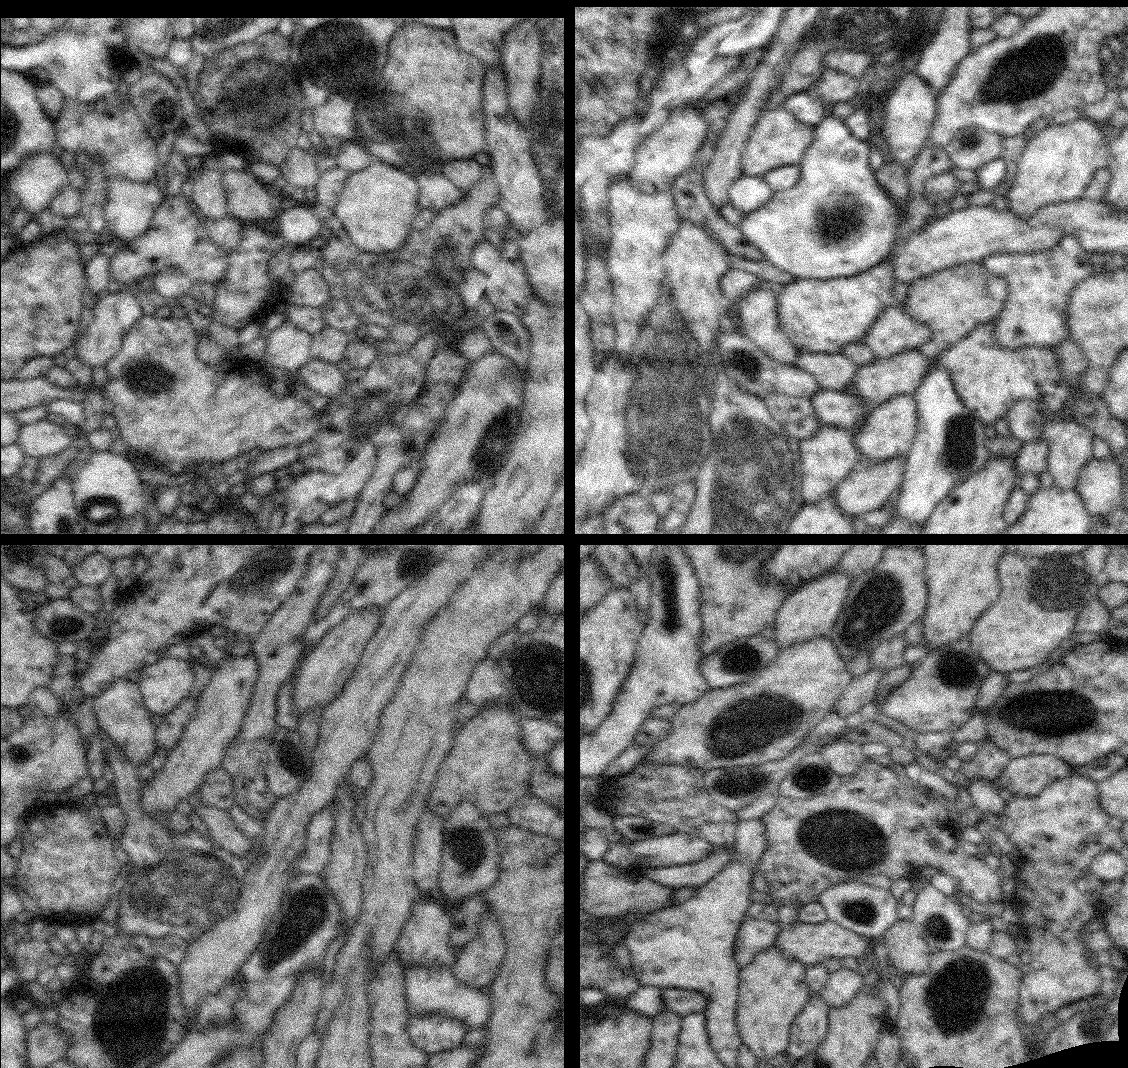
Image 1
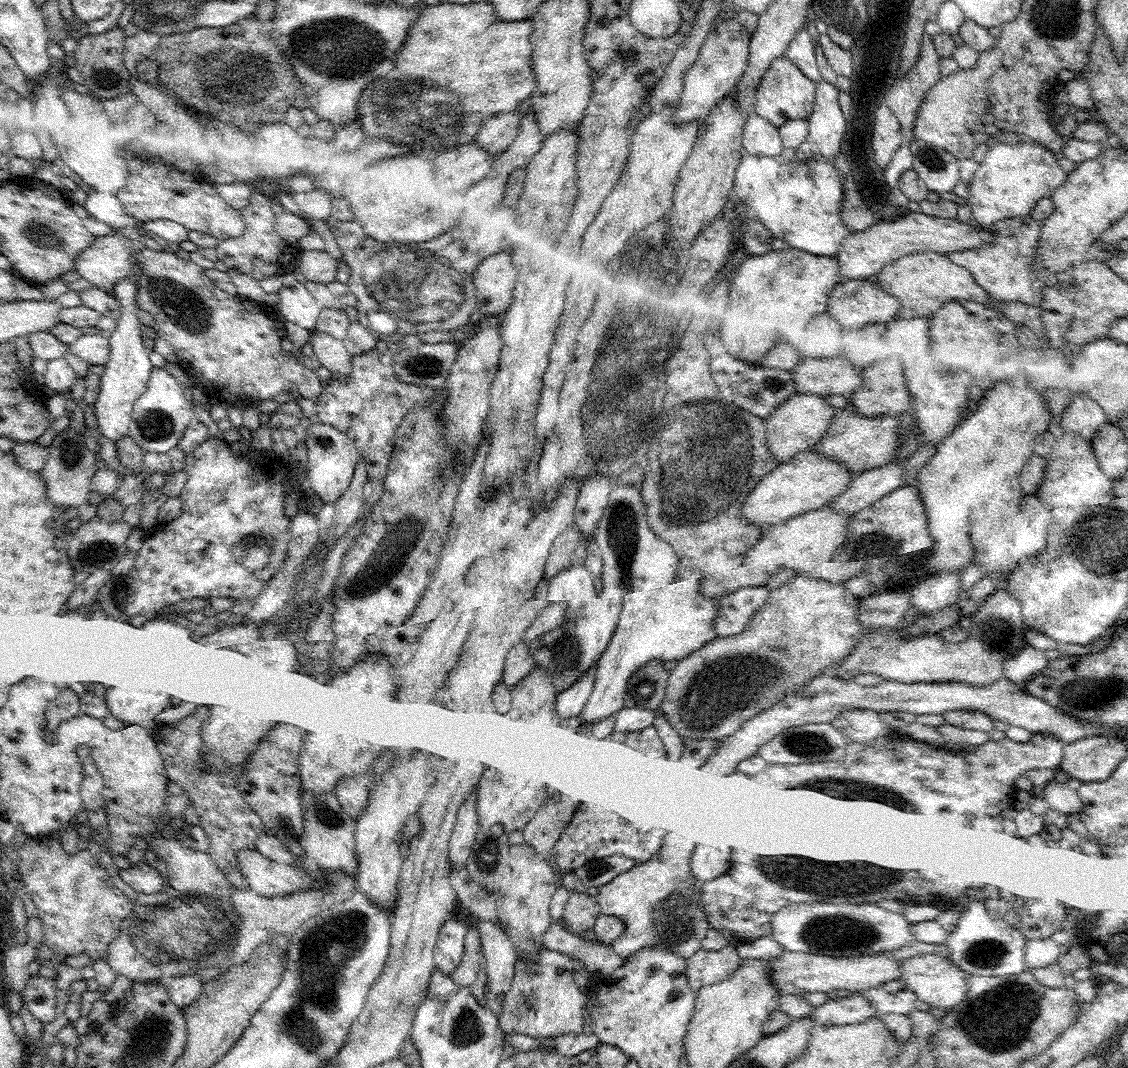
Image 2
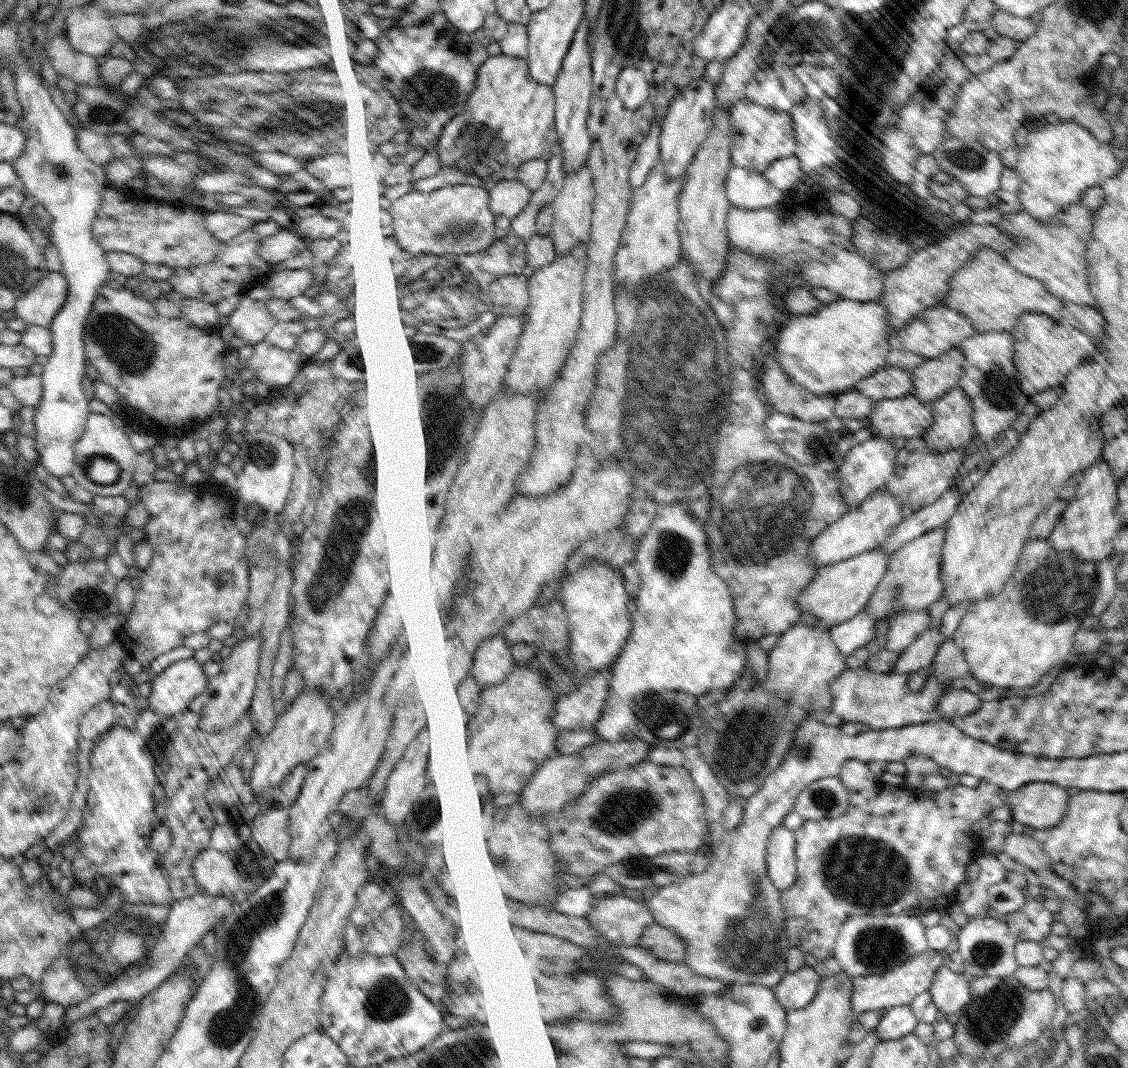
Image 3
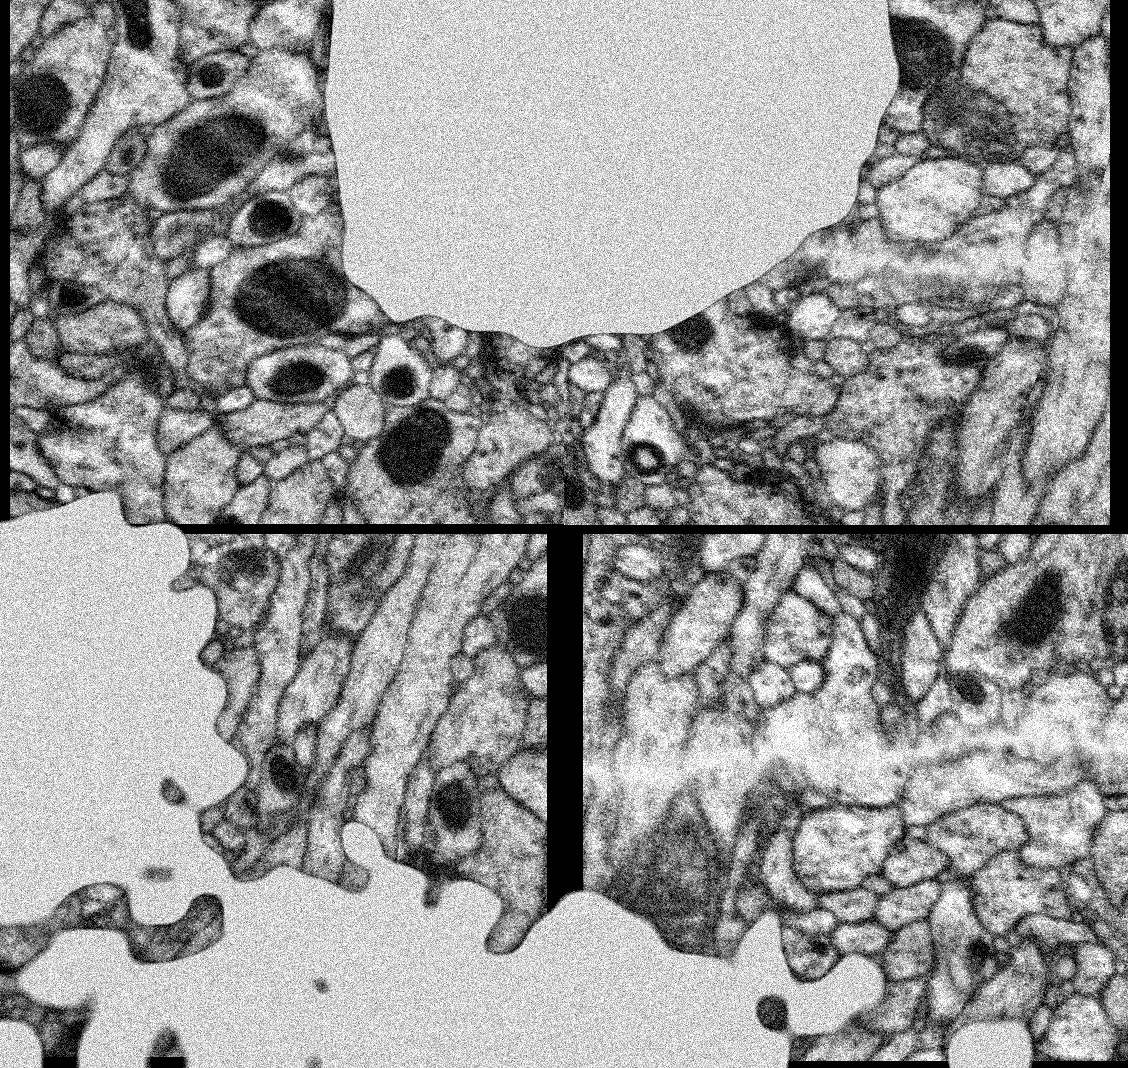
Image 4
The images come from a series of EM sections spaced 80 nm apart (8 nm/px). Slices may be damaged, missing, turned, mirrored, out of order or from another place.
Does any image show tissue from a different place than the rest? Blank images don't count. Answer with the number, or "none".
none

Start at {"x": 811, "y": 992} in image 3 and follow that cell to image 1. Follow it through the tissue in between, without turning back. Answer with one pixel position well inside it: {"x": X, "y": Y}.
{"x": 755, "y": 935}

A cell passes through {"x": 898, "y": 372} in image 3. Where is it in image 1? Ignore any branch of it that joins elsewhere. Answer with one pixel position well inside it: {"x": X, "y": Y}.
{"x": 832, "y": 371}

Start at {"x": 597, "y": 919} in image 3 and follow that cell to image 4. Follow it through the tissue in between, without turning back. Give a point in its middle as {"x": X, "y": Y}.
{"x": 42, "y": 339}

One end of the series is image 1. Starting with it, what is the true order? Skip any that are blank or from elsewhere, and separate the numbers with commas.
1, 4, 2, 3

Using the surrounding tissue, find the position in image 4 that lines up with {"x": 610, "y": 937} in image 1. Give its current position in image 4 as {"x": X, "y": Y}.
{"x": 25, "y": 427}

